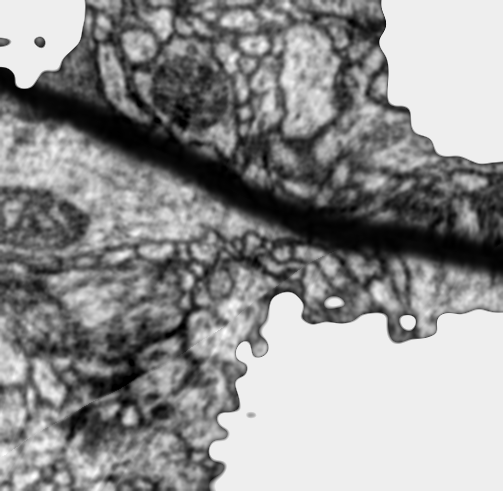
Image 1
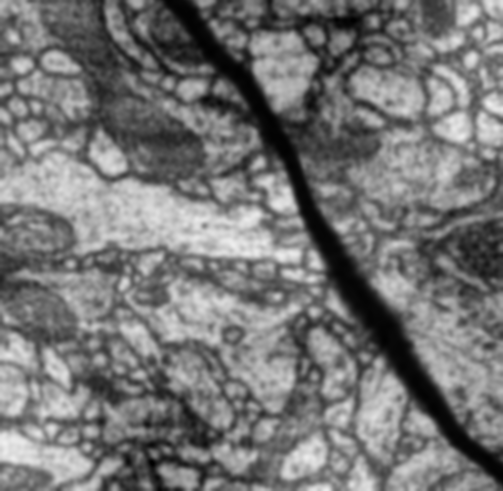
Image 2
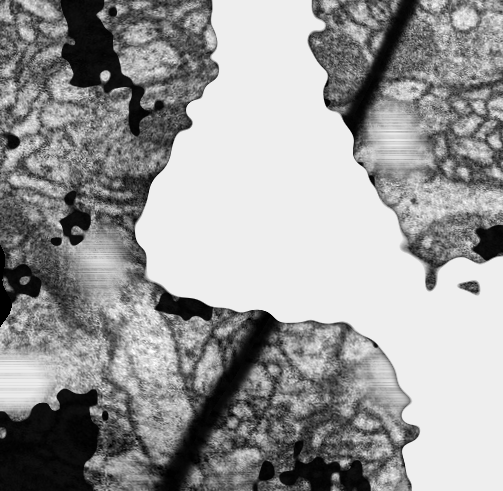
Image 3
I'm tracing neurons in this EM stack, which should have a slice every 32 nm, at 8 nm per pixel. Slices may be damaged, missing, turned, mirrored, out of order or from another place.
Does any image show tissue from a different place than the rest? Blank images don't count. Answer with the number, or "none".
none

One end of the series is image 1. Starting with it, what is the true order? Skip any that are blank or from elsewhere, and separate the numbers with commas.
1, 2, 3

